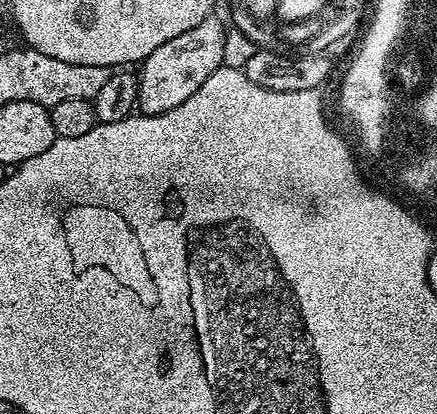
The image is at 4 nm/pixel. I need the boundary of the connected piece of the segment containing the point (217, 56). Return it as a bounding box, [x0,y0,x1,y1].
[137,21,227,113]

